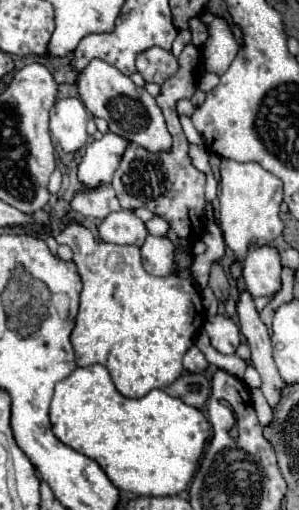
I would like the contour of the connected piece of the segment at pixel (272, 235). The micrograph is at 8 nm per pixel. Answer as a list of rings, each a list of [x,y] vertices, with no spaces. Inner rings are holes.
[[[233,159],[221,161],[221,193],[219,193],[219,227],[223,231],[225,243],[231,247],[239,261],[245,259],[247,247],[251,239],[259,239],[259,243],[273,243],[283,233],[283,221],[279,219],[279,205],[283,201],[283,183],[273,173],[265,171],[259,163],[239,163]]]

